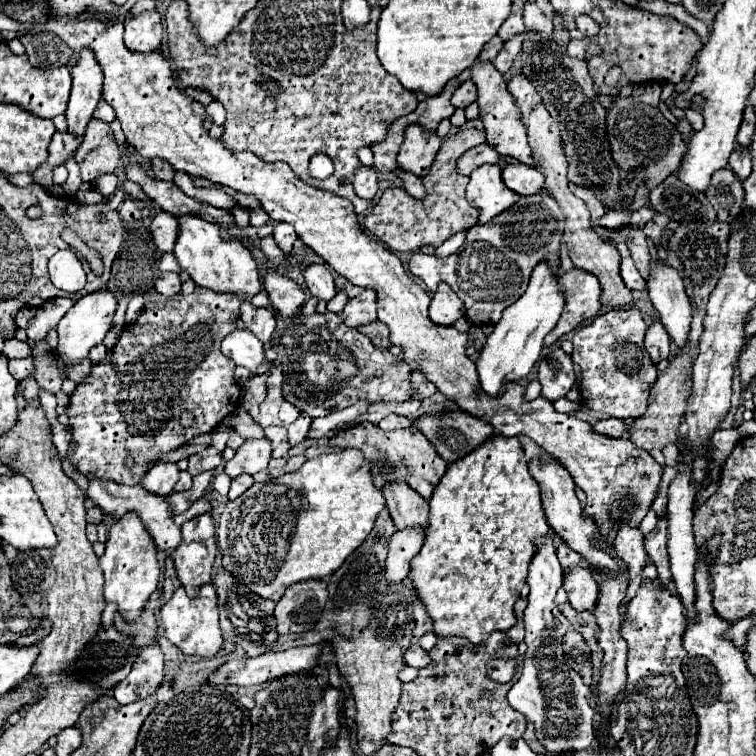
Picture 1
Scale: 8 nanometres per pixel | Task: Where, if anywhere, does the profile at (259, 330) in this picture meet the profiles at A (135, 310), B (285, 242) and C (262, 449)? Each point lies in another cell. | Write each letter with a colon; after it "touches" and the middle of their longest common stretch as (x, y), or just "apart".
A: apart
B: apart
C: apart

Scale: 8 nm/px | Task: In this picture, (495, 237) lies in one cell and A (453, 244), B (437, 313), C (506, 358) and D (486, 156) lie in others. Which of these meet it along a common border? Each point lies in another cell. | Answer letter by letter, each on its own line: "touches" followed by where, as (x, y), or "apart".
A: touches (454, 251)
B: touches (455, 293)
C: touches (527, 285)
D: apart

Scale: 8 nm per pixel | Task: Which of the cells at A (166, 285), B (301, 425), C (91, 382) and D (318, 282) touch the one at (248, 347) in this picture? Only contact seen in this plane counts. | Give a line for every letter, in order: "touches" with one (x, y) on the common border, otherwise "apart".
A: apart
B: apart
C: touches (221, 350)
D: apart

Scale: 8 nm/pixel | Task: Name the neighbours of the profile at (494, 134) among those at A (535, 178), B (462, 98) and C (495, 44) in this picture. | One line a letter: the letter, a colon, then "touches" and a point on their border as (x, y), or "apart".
A: touches (526, 164)
B: touches (476, 88)
C: touches (484, 61)

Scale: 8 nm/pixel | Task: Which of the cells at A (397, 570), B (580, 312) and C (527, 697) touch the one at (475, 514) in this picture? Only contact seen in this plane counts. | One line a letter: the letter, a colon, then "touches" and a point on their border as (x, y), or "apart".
A: touches (419, 551)
B: apart
C: touches (534, 553)

